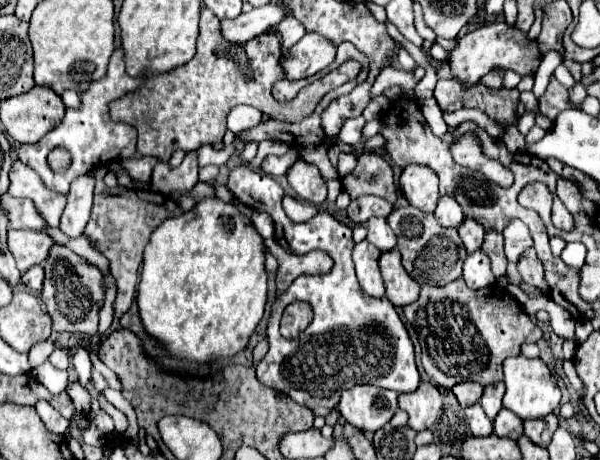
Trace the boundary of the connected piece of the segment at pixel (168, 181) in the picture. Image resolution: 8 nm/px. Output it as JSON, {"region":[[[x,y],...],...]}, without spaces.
{"region":[[[189,151],[179,167],[169,167],[167,163],[159,163],[151,175],[151,189],[161,193],[173,191],[191,191],[199,177],[197,177],[197,151]]]}

